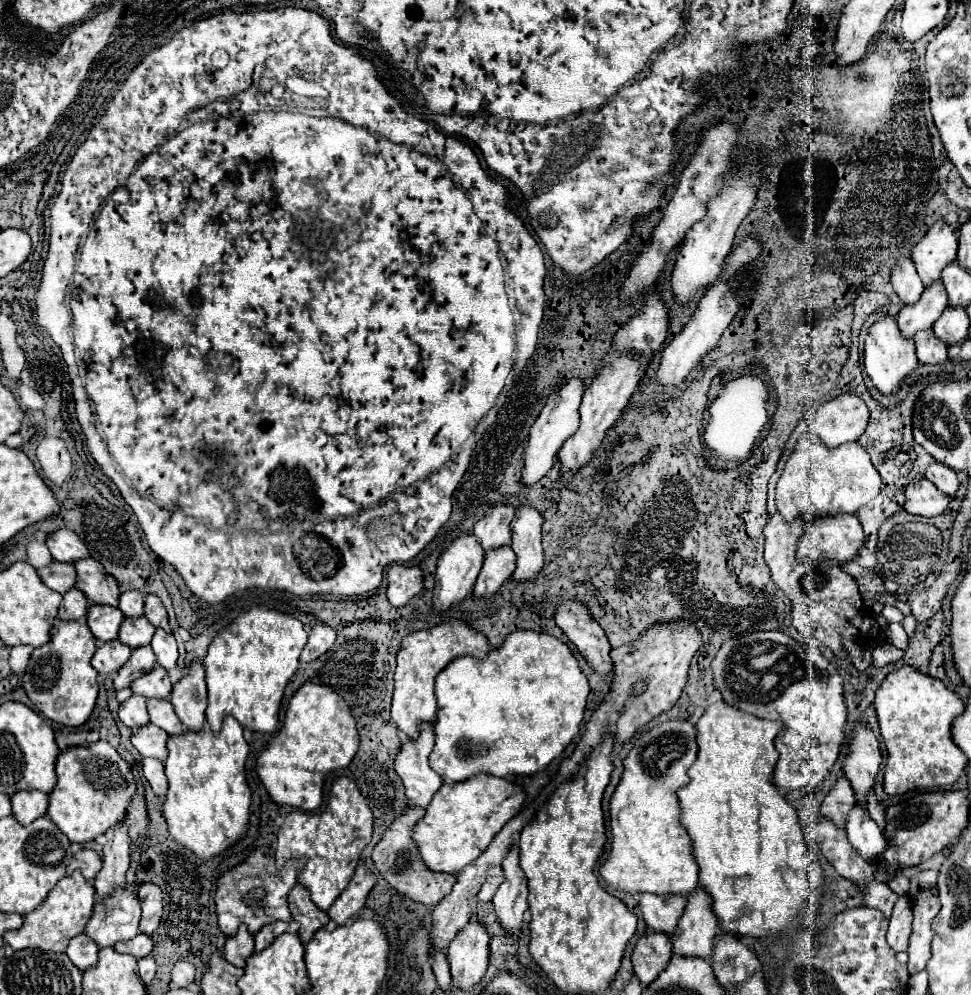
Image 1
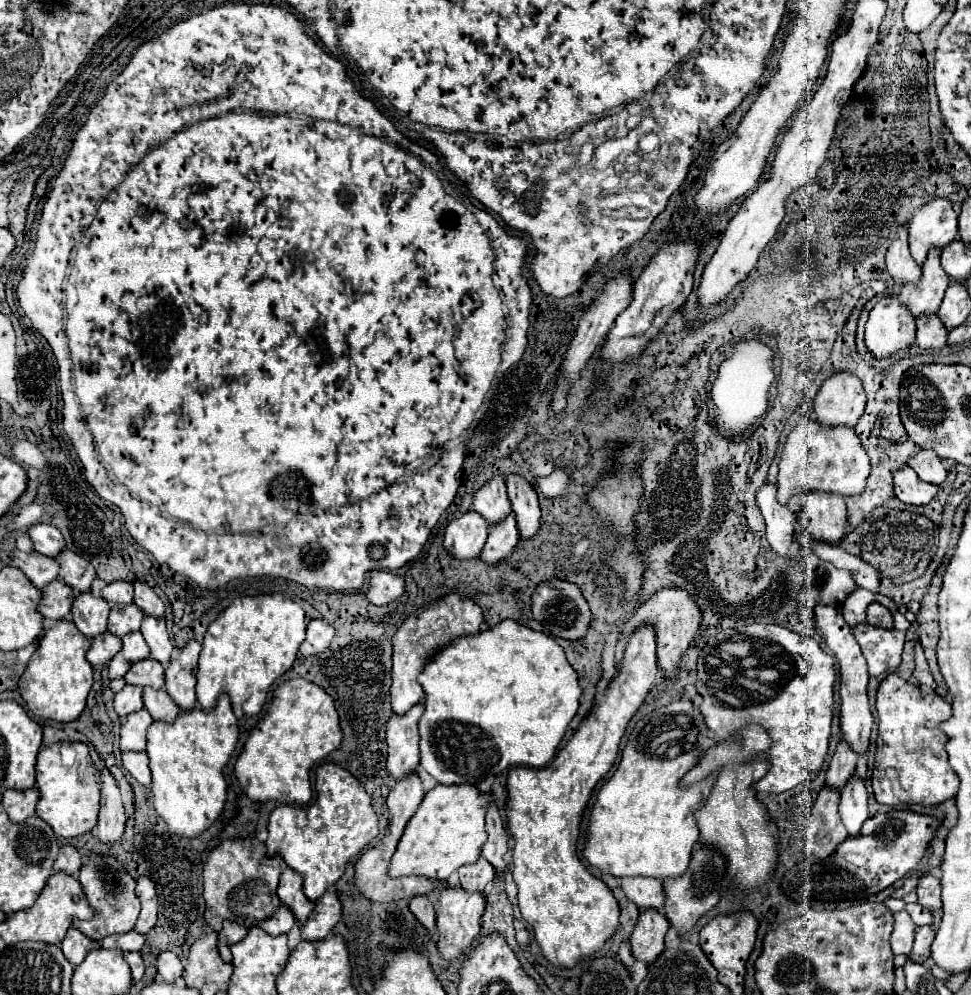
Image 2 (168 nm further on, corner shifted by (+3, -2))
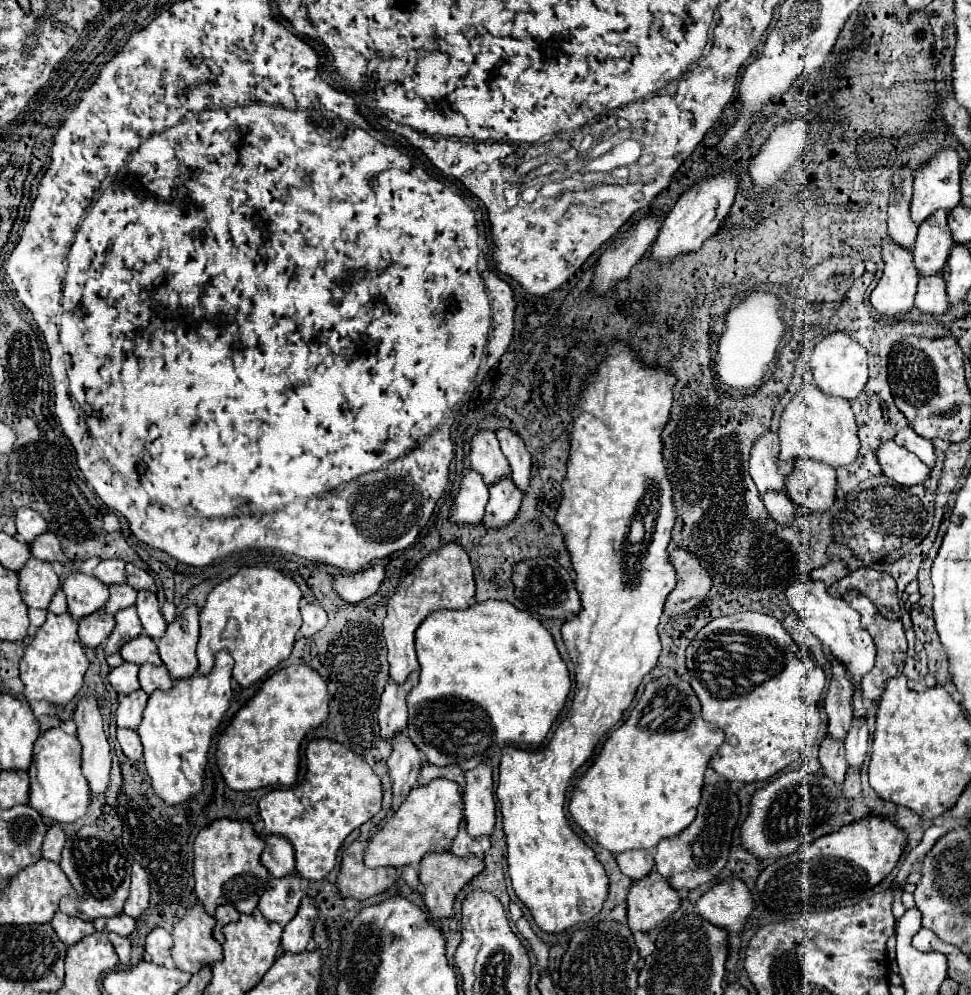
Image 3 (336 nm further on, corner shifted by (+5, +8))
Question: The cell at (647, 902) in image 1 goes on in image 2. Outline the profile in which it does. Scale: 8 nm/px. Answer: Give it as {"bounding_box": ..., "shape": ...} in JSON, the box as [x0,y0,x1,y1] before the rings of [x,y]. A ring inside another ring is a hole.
{"bounding_box":[621,877,663,909],"shape":[[[621,877],[621,889],[639,909],[663,907],[663,885],[653,877]]]}

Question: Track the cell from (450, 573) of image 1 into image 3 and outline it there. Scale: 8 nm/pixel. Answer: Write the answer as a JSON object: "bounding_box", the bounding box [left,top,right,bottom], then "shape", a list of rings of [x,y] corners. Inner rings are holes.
{"bounding_box":[449,469,489,525],"shape":[[[471,469],[465,471],[459,493],[457,493],[451,513],[449,513],[451,523],[479,525],[483,521],[487,501],[489,501],[489,489],[483,483],[481,475]]]}

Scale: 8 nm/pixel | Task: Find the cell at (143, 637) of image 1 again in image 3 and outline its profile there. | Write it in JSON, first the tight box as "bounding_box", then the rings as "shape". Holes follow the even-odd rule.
{"bounding_box":[105,583,137,617],"shape":[[[123,583],[123,585],[111,585],[111,587],[109,587],[109,593],[111,593],[111,597],[109,597],[107,605],[105,605],[105,611],[107,611],[111,617],[113,617],[117,611],[135,605],[137,591],[131,589],[131,585],[127,585],[127,583]]]}

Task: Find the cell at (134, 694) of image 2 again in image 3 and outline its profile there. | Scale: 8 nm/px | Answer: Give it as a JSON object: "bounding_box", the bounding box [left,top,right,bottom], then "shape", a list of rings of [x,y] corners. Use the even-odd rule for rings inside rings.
{"bounding_box":[109,663,139,695],"shape":[[[123,663],[117,669],[113,669],[109,673],[109,683],[113,685],[113,689],[119,695],[127,695],[139,689],[139,681],[137,681],[137,671],[139,665],[131,665],[131,663]]]}

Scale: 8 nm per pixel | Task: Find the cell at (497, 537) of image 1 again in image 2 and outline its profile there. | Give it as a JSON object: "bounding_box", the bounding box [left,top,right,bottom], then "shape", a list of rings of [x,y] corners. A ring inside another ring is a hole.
{"bounding_box":[473,475,511,525],"shape":[[[501,475],[489,479],[473,497],[473,509],[485,515],[487,523],[493,525],[501,521],[511,511],[511,503],[505,489],[505,479]]]}

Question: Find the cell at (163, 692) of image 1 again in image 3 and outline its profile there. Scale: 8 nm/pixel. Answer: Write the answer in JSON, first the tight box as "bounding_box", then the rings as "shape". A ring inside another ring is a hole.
{"bounding_box":[121,635,161,665],"shape":[[[141,635],[141,637],[125,643],[121,649],[121,657],[123,657],[123,661],[131,661],[135,665],[143,665],[143,663],[161,665],[161,659],[157,653],[157,643],[147,635]]]}

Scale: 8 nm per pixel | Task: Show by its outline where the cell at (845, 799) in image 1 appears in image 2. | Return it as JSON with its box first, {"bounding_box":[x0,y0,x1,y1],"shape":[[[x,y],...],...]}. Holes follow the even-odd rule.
{"bounding_box":[825,735,857,791],"shape":[[[841,735],[839,743],[837,743],[837,749],[835,749],[833,757],[831,757],[829,769],[825,773],[825,783],[833,785],[837,791],[843,791],[845,781],[855,771],[855,761],[857,761],[857,755],[853,753],[849,743],[845,743],[845,739]]]}

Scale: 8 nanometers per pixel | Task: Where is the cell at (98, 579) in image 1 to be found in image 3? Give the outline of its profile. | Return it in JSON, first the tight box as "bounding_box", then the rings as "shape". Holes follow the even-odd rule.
{"bounding_box":[31,531,71,565],"shape":[[[51,531],[49,533],[43,533],[39,539],[35,539],[31,543],[31,553],[33,553],[35,559],[47,561],[47,563],[55,563],[55,561],[59,561],[63,565],[71,563],[71,559],[63,553],[63,549],[59,545],[59,539]]]}

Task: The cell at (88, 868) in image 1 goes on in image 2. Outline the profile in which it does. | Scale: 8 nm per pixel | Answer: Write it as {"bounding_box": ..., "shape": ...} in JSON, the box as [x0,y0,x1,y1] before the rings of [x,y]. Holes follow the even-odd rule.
{"bounding_box":[53,845,83,875],"shape":[[[63,845],[59,849],[59,855],[57,855],[53,867],[55,867],[55,871],[63,871],[67,875],[77,875],[77,871],[81,867],[81,861],[83,861],[81,859],[81,853],[75,847]]]}

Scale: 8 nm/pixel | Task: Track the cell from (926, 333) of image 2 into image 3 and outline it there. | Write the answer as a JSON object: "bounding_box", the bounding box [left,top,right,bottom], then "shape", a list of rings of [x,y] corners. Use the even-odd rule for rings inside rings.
{"bounding_box":[915,277,949,319],"shape":[[[943,277],[919,279],[915,307],[921,313],[933,315],[935,319],[939,319],[941,315],[947,313],[949,301],[947,301],[947,295],[945,295],[945,281],[943,281]]]}

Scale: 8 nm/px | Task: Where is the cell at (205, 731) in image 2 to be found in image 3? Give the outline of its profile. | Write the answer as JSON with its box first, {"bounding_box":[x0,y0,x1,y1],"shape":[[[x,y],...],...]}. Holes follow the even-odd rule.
{"bounding_box":[137,651,233,805],"shape":[[[227,651],[217,653],[215,667],[209,675],[193,675],[183,681],[175,681],[173,689],[149,695],[143,721],[137,729],[143,743],[143,757],[147,775],[151,777],[153,791],[167,805],[181,805],[203,791],[205,767],[209,761],[211,741],[231,705],[231,669],[233,659]]]}

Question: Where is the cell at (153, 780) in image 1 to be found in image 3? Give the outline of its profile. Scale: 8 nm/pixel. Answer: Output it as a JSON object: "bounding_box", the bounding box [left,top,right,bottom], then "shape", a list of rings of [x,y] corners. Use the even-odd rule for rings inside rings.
{"bounding_box":[117,729,141,761],"shape":[[[117,729],[117,741],[121,745],[121,751],[125,753],[127,759],[131,761],[141,761],[141,741],[139,741],[139,735],[131,729]]]}

